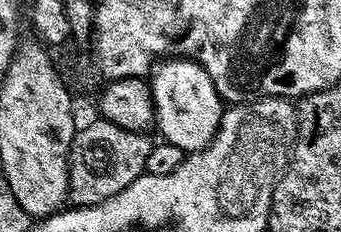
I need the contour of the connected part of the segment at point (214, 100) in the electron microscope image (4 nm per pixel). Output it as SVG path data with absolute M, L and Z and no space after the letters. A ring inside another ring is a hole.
M164 59L155 66L150 84L156 108L154 125L157 130L160 128L159 136L174 147L182 147L185 154L205 149L220 130L226 108L207 71L194 59Z

